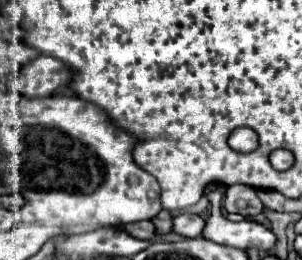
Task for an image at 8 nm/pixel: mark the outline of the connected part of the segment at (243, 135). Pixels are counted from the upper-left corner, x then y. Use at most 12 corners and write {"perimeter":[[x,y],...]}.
{"perimeter":[[248,127],[232,131],[228,145],[248,153],[258,147],[258,135]]}

